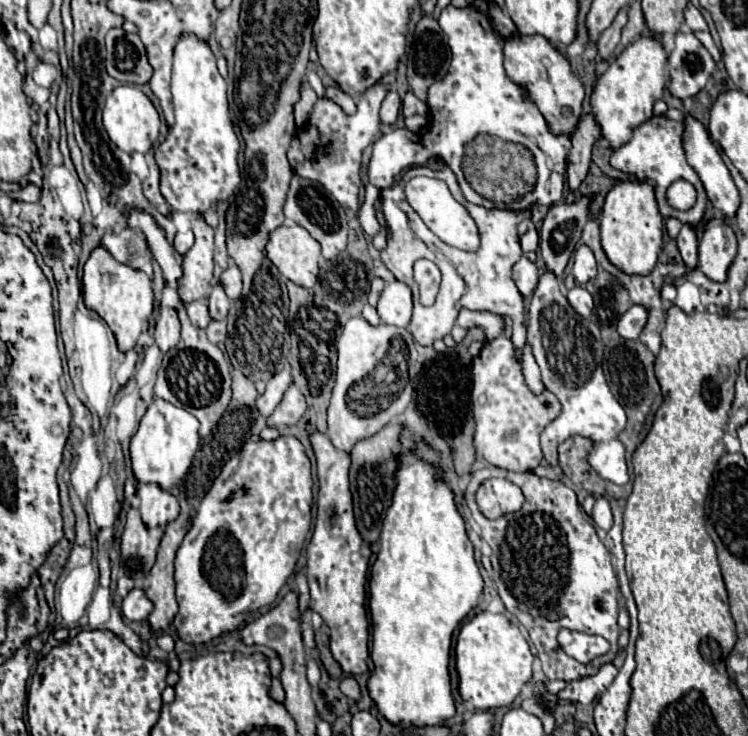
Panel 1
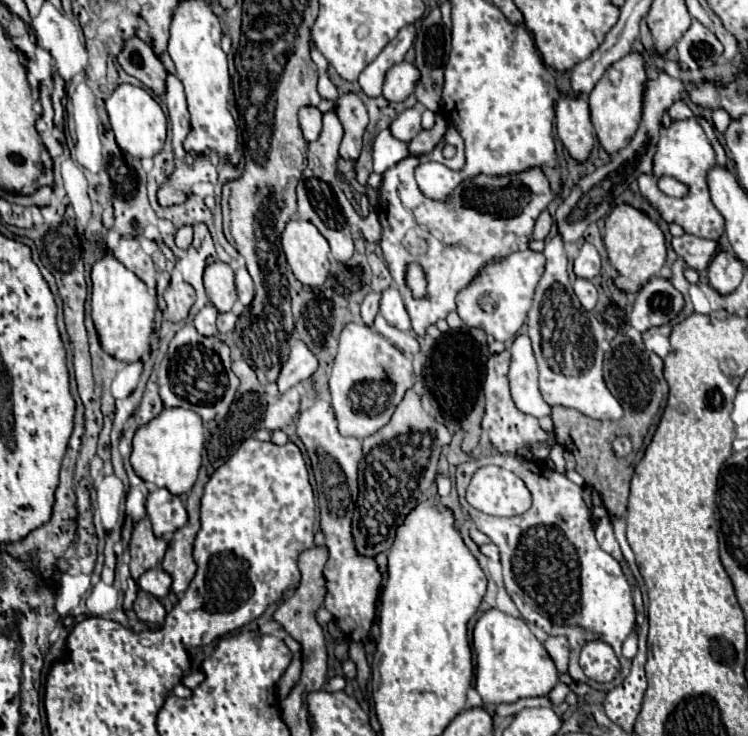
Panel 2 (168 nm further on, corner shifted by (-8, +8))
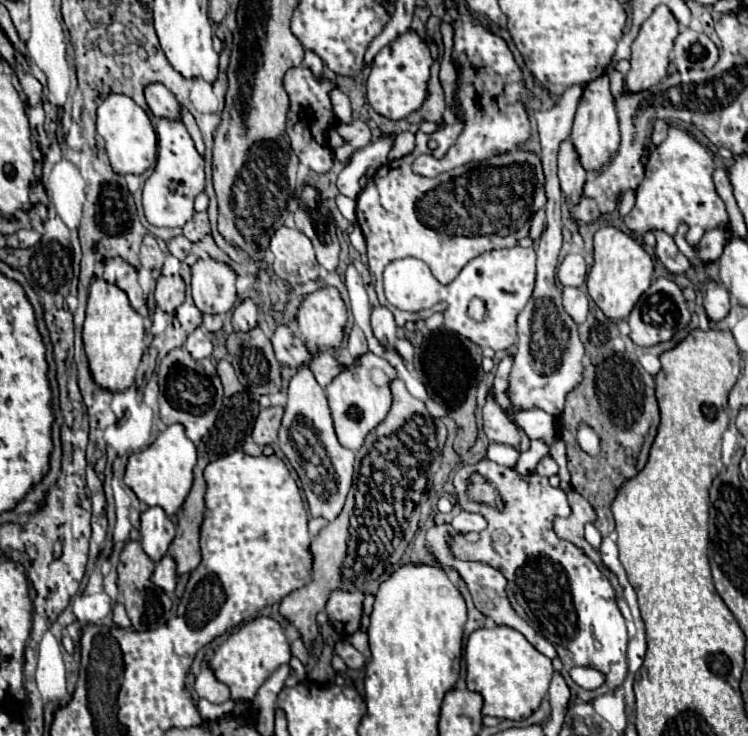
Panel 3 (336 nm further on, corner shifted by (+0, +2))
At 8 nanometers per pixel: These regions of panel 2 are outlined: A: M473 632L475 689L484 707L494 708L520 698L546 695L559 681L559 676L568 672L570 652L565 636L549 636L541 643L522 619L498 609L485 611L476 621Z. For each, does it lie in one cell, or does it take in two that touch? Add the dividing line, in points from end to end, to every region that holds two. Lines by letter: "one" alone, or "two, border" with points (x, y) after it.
A: two, border (543, 643), (551, 660), (558, 676)

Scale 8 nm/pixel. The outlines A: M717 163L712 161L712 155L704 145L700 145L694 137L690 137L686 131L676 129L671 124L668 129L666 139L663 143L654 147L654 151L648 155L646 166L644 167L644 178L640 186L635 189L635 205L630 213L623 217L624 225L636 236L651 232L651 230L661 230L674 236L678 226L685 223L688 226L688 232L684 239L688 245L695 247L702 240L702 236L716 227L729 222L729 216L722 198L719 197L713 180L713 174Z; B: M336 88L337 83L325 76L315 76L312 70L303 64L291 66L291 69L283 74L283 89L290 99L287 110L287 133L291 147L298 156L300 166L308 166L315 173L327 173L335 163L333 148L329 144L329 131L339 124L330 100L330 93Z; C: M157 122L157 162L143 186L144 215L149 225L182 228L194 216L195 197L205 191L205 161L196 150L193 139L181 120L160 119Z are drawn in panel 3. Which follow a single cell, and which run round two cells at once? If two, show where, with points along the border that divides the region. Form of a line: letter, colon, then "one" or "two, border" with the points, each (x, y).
A: one
B: one
C: one

